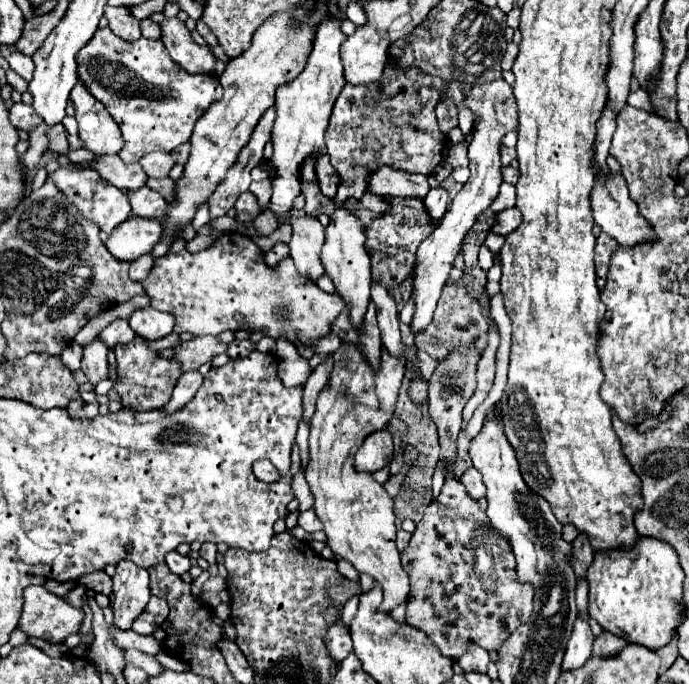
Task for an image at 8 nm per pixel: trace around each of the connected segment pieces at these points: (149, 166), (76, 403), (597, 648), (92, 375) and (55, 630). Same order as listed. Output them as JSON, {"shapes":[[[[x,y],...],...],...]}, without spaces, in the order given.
{"shapes":[[[[153,152],[153,154],[147,154],[143,160],[141,160],[141,166],[145,170],[147,176],[153,176],[153,178],[167,178],[171,168],[173,168],[173,158],[169,154],[163,154],[163,152]]],[[[81,398],[77,400],[71,400],[69,406],[67,406],[67,412],[73,416],[73,418],[95,418],[99,412],[97,412],[99,404],[93,402],[93,404],[83,404]]],[[[603,632],[599,638],[595,638],[593,644],[593,656],[595,658],[607,658],[611,654],[617,654],[623,646],[627,646],[627,642],[615,634],[607,634]]],[[[99,336],[91,344],[83,346],[81,370],[91,384],[97,384],[99,380],[107,378],[107,354],[109,354],[109,348],[103,344]]],[[[27,586],[23,592],[25,604],[19,620],[19,628],[35,638],[43,638],[47,642],[65,642],[67,636],[77,634],[83,622],[83,610],[71,606],[65,598],[59,598],[47,592],[43,586]]]]}

